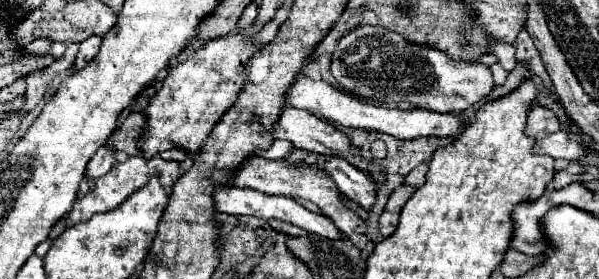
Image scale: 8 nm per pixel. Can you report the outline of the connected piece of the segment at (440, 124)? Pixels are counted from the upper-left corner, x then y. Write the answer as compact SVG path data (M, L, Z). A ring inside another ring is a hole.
M298 74L296 80L290 84L288 92L284 94L284 104L306 110L314 116L320 116L328 122L336 122L340 126L376 130L376 132L392 134L402 140L412 140L412 138L420 138L420 136L456 136L460 132L460 124L462 124L462 118L458 114L440 114L440 112L430 112L430 110L422 110L422 108L398 110L398 108L366 104L358 98L350 98L348 94L336 90L334 86L330 86L324 80L312 80L304 74Z

